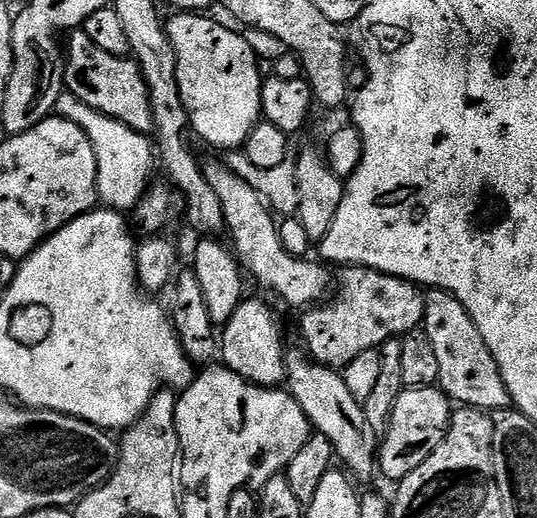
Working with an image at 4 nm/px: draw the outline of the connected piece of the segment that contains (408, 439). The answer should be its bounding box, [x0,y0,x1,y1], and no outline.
[378,387,453,483]

